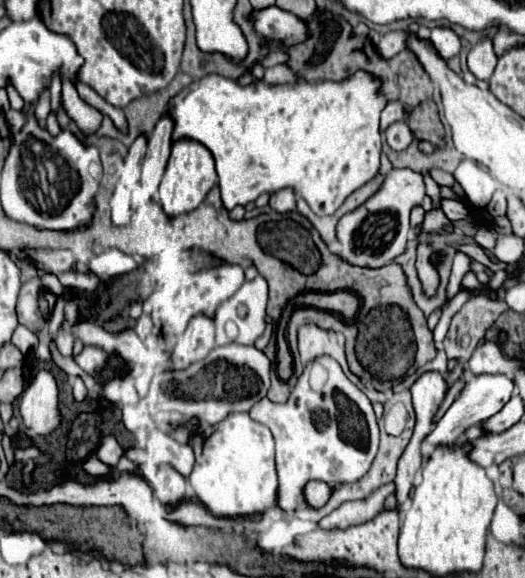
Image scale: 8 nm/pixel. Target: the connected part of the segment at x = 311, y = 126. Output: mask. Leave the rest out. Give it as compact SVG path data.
M362 70L342 82L298 82L296 86L268 86L266 82L240 86L230 78L208 74L172 96L166 114L174 120L172 140L196 140L212 152L220 198L226 210L232 210L234 206L246 206L262 192L272 194L282 188L292 188L296 196L308 202L312 212L318 216L328 216L334 214L354 190L372 180L380 168L382 136L378 124L380 112L386 106L386 98L378 94L378 88L380 80Z

